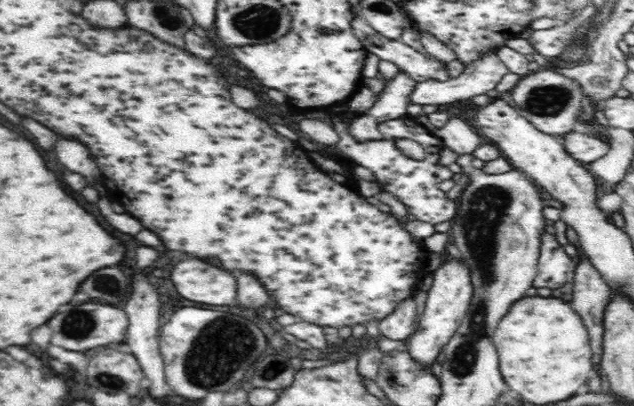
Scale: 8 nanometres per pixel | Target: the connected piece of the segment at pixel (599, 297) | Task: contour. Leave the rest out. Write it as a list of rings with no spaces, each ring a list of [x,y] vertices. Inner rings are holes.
[[[566,225],[565,234],[568,243],[577,249],[578,261],[576,263],[573,283],[573,309],[581,315],[589,337],[591,337],[591,349],[593,349],[593,363],[597,365],[601,361],[603,352],[603,313],[611,299],[610,287],[602,279],[600,273],[590,263],[588,257],[581,252],[580,241],[576,232],[570,225]]]

